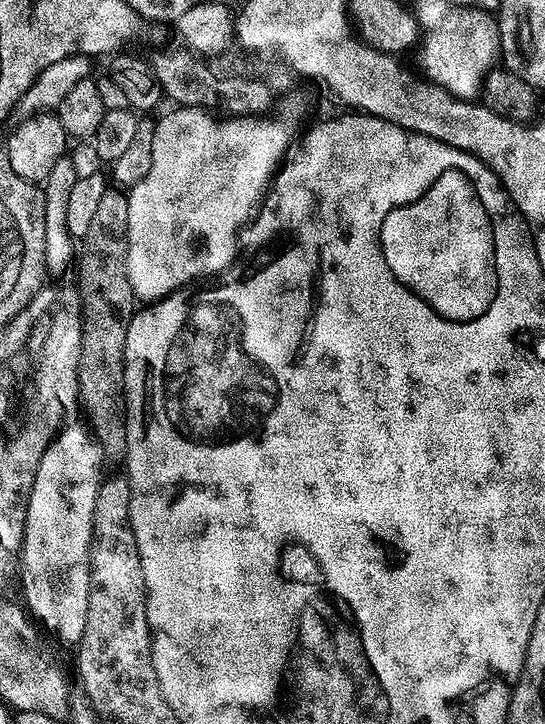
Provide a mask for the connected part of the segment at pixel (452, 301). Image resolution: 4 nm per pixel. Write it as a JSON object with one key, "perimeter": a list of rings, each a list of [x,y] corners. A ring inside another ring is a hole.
{"perimeter":[[[448,170],[434,181],[434,186],[430,186],[422,198],[418,198],[416,208],[408,208],[408,216],[400,216],[396,224],[408,228],[408,244],[400,244],[400,248],[392,244],[392,252],[388,252],[388,248],[384,248],[384,252],[386,264],[399,282],[411,285],[417,294],[429,297],[430,306],[444,318],[454,316],[458,321],[469,321],[490,306],[494,285],[500,279],[500,264],[496,264],[496,224],[492,224],[488,204],[484,204],[484,196],[474,176],[460,170]],[[412,212],[416,212],[416,228],[408,228],[408,224],[412,224]]]}

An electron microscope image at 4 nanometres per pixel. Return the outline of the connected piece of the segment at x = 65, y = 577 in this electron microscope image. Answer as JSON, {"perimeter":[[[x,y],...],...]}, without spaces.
{"perimeter":[[[80,424],[61,427],[46,454],[42,454],[28,499],[24,540],[18,546],[18,576],[20,572],[23,603],[31,619],[45,633],[53,632],[71,646],[79,645],[86,626],[94,498],[98,498],[102,479],[100,467],[106,464],[99,441],[84,428]]]}

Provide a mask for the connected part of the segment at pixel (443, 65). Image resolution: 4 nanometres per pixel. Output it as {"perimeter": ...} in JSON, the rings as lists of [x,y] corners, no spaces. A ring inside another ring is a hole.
{"perimeter":[[[464,10],[460,15],[460,32],[435,31],[431,36],[432,40],[428,44],[428,51],[424,54],[423,75],[434,84],[441,84],[448,92],[454,96],[459,96],[462,100],[471,101],[477,95],[480,84],[484,81],[484,76],[497,63],[500,50],[500,31],[496,28],[496,20],[488,18],[486,14],[476,10]]]}

